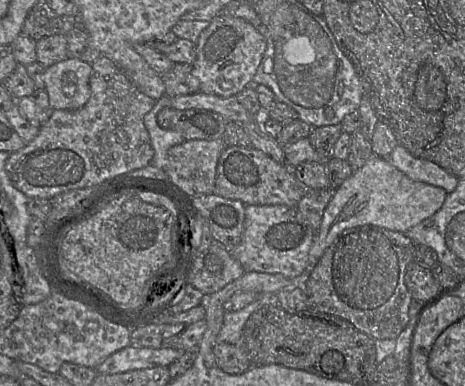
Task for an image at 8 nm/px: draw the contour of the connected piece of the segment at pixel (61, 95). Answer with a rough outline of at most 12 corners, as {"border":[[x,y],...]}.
{"border":[[68,58],[45,69],[54,110],[79,110],[92,64]]}

